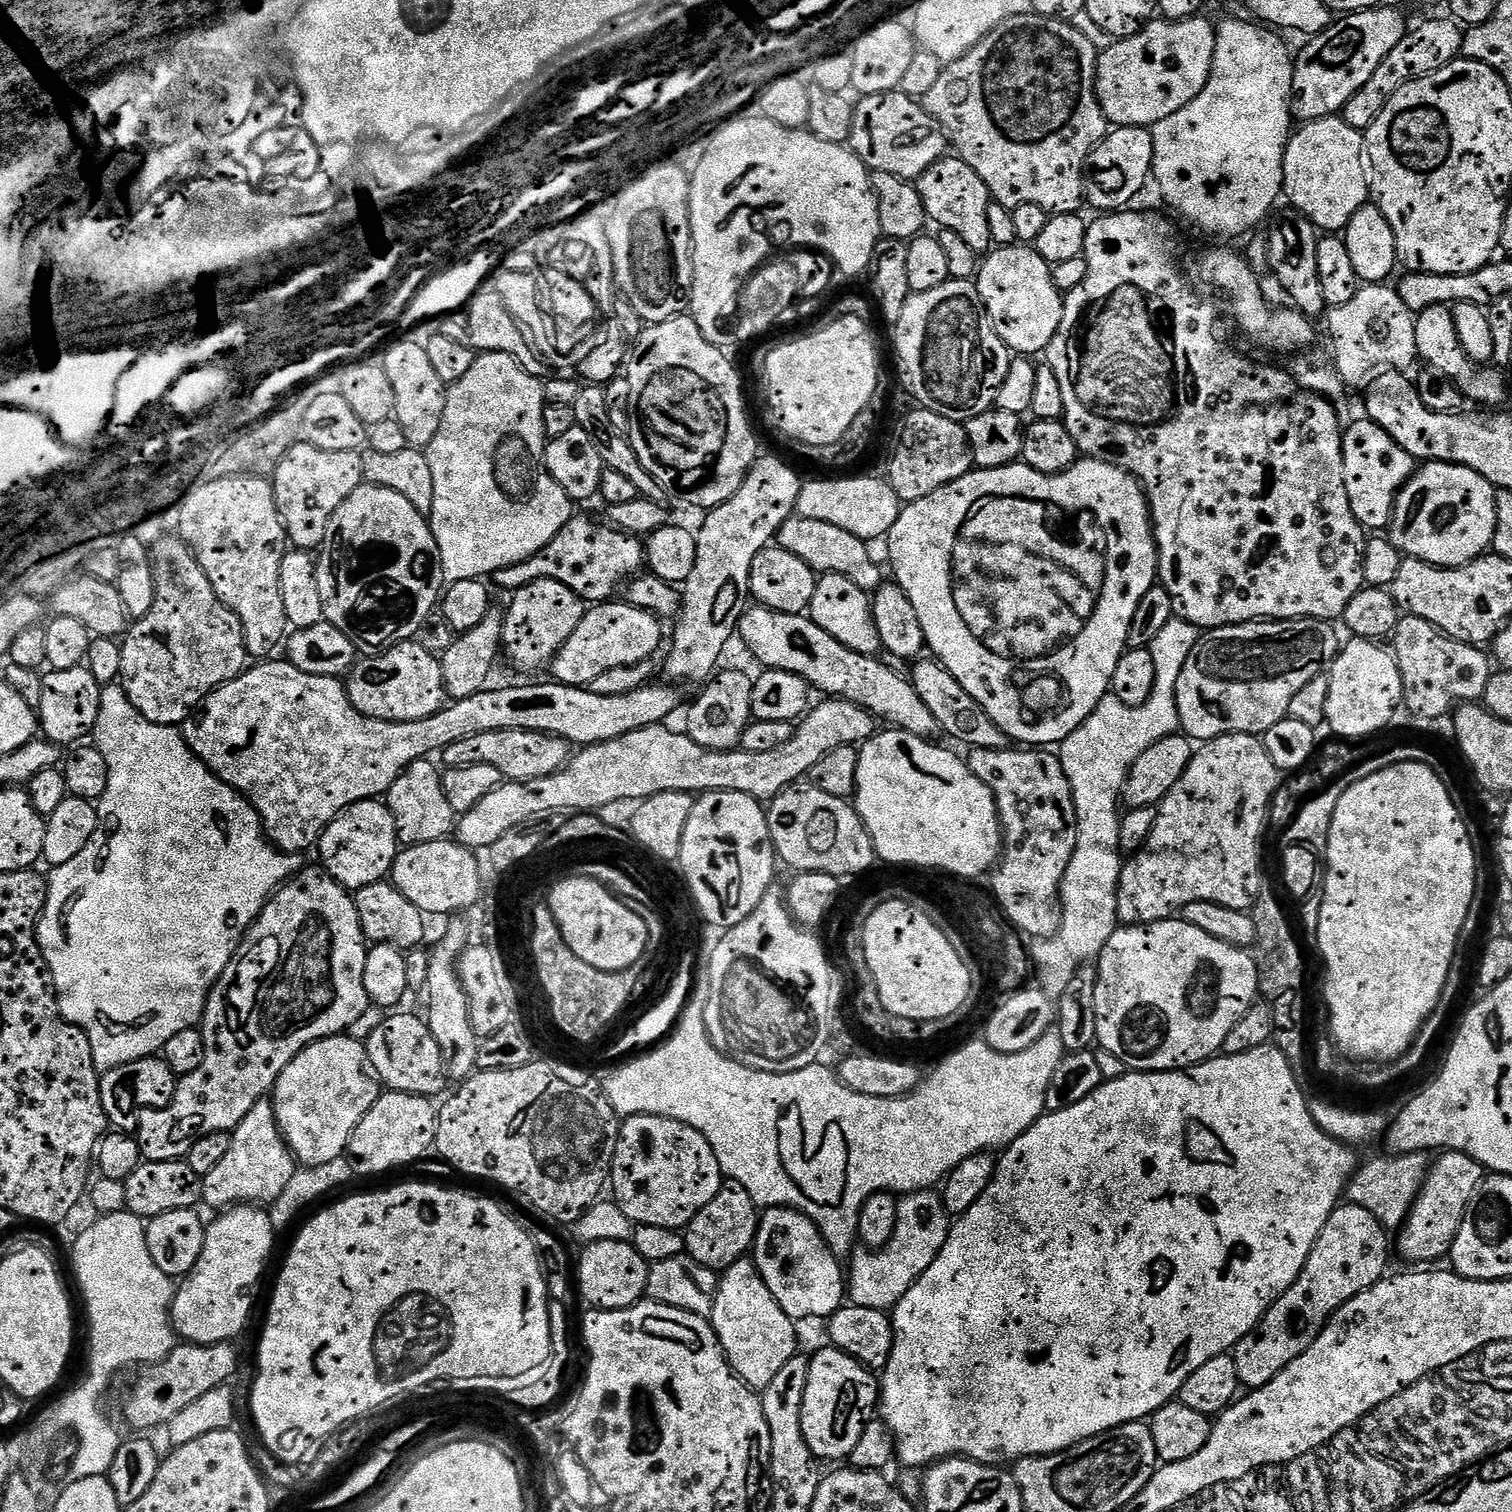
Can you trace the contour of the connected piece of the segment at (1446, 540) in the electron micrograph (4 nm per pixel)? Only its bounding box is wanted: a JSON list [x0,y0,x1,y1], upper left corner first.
[1390,461,1497,568]

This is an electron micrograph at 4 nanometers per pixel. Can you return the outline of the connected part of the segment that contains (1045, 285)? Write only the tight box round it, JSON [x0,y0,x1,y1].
[974,247,1064,354]

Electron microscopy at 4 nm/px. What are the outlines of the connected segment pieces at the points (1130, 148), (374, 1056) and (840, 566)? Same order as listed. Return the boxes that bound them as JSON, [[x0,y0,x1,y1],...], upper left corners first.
[[1086,127,1154,214],[365,1013,450,1098],[775,514,882,593]]

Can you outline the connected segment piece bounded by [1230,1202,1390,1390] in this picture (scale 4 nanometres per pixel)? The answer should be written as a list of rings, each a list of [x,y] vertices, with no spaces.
[[[1344,1202],[1333,1210],[1290,1290],[1273,1300],[1272,1307],[1254,1331],[1238,1341],[1230,1353],[1245,1389],[1261,1388],[1278,1378],[1290,1362],[1310,1350],[1320,1331],[1343,1304],[1385,1279],[1389,1271],[1388,1248],[1390,1252],[1390,1236],[1388,1240],[1387,1235],[1376,1213],[1361,1204]]]

